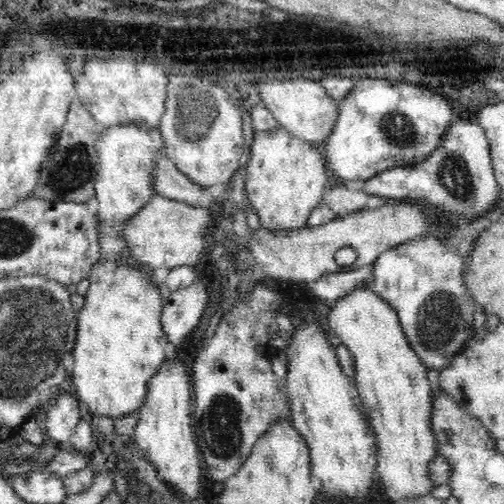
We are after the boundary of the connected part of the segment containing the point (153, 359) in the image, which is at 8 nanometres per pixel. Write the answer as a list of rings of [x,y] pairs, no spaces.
[[[100,257],[87,280],[90,286],[83,296],[84,304],[76,316],[76,339],[71,353],[74,358],[74,368],[70,376],[73,394],[87,404],[90,413],[111,419],[118,416],[122,418],[140,408],[142,400],[146,398],[148,380],[156,374],[158,366],[166,358],[166,346],[169,343],[160,325],[166,292],[154,285],[144,269],[109,258]]]

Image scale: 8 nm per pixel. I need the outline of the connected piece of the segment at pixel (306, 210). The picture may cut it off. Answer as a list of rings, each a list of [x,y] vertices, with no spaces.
[[[279,125],[268,132],[254,130],[249,145],[245,191],[248,201],[260,217],[262,227],[270,231],[288,231],[307,227],[309,213],[317,208],[327,189],[328,164],[324,156],[307,140],[292,136]]]

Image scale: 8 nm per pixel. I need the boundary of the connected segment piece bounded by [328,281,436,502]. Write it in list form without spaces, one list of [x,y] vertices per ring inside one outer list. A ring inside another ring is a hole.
[[[367,281],[354,290],[348,290],[344,296],[334,300],[330,305],[328,322],[330,335],[337,337],[355,360],[355,378],[360,402],[372,427],[377,446],[377,465],[380,480],[384,483],[386,496],[395,502],[398,498],[410,496],[426,496],[434,488],[428,476],[428,462],[436,456],[436,437],[430,429],[430,410],[432,410],[432,390],[426,377],[427,367],[411,348],[404,335],[397,312],[379,294],[371,288]]]

